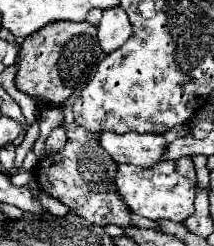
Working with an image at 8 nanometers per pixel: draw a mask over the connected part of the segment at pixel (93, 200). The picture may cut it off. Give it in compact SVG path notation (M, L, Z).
M64 124L64 130L68 138L66 146L60 152L44 154L36 170L32 170L40 190L66 204L74 214L78 214L90 224L114 224L120 228L128 228L130 224L134 224L130 220L128 204L118 196L118 188L114 188L118 164L114 164L114 160L106 156L106 150L102 150L98 140L94 140L98 138L98 132L86 132L86 128L78 124Z

